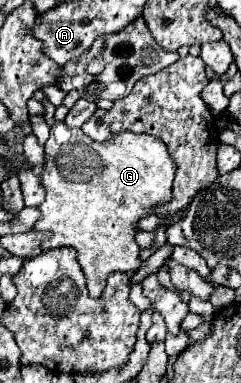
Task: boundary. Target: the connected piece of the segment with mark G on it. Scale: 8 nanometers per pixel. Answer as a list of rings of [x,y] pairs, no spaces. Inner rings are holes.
[[[55,122],[51,126],[51,136],[45,144],[45,154],[47,154],[47,160],[45,160],[45,168],[43,168],[43,174],[41,174],[41,182],[45,186],[45,200],[39,204],[39,210],[41,210],[41,218],[37,220],[35,224],[35,230],[49,230],[53,232],[51,240],[43,242],[43,250],[51,250],[51,248],[59,248],[59,246],[71,246],[77,250],[77,260],[79,260],[79,266],[85,274],[85,280],[87,280],[87,290],[89,290],[89,296],[93,298],[99,298],[103,294],[103,288],[107,284],[107,278],[109,274],[113,272],[135,272],[143,266],[143,260],[139,258],[139,244],[135,242],[135,236],[137,236],[137,222],[147,216],[149,212],[153,212],[157,206],[161,204],[167,204],[171,200],[171,186],[173,186],[173,160],[169,158],[169,152],[167,152],[167,146],[159,140],[159,138],[153,138],[149,134],[133,134],[129,130],[121,132],[119,136],[115,136],[115,140],[111,142],[105,142],[105,144],[99,144],[95,140],[91,140],[89,136],[85,136],[81,132],[81,128],[67,128],[65,122]]]

